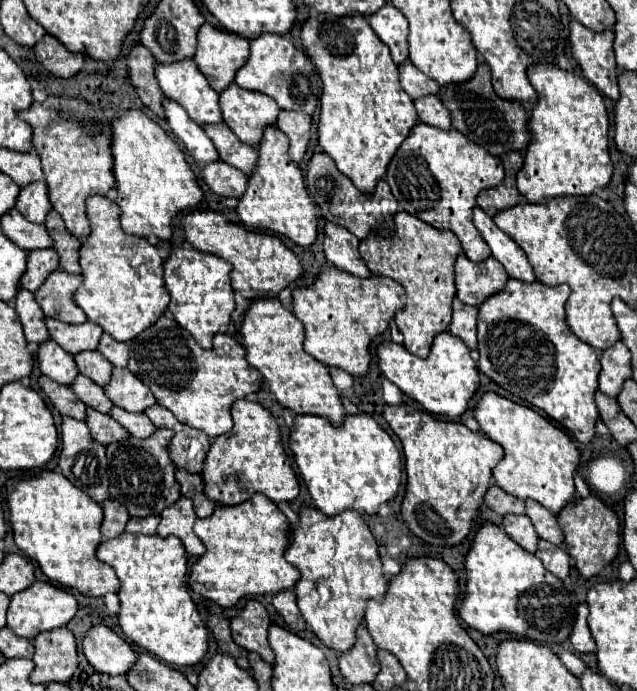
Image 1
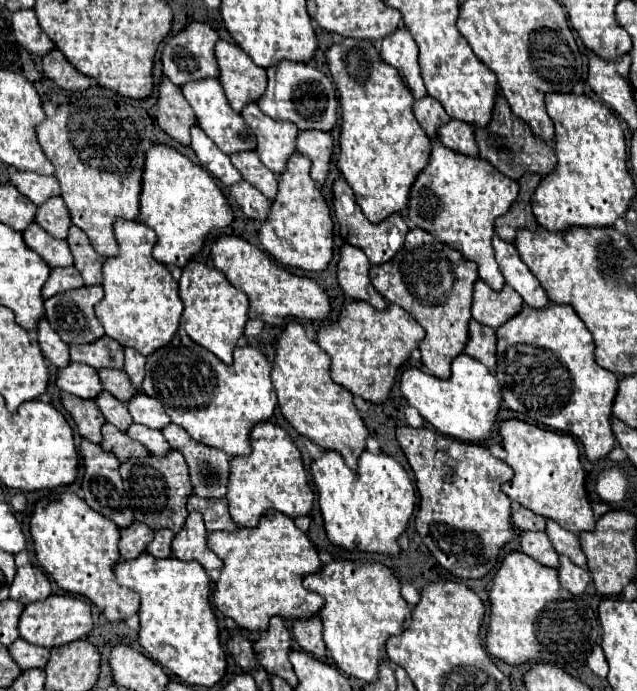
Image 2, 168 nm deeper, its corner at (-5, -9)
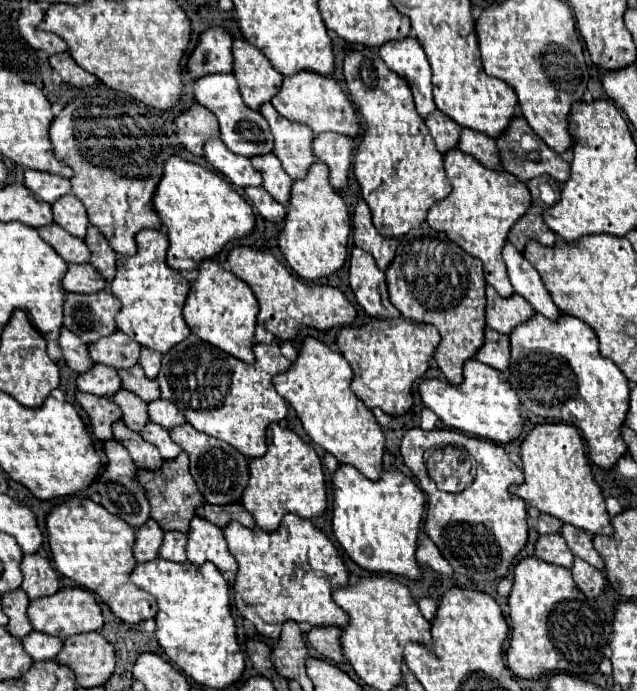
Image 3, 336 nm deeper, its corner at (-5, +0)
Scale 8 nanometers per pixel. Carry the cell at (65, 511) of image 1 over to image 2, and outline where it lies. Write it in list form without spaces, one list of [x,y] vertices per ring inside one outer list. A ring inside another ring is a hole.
[[[61,492],[55,500],[37,502],[29,518],[37,562],[61,590],[91,600],[111,622],[125,620],[139,610],[139,596],[119,586],[113,576],[113,564],[119,562],[119,528],[115,522],[89,508],[85,500],[71,492]]]

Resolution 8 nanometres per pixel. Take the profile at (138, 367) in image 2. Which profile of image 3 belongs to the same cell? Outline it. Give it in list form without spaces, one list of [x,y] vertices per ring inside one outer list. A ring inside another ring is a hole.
[[[143,347],[143,349],[141,349],[139,365],[145,369],[145,375],[147,375],[149,379],[157,379],[157,373],[159,373],[159,369],[161,369],[161,353]]]

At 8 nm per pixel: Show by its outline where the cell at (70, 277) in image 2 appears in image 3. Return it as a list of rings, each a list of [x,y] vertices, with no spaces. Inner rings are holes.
[[[69,265],[69,271],[63,277],[63,287],[71,293],[99,293],[107,289],[107,281],[97,273],[93,265]]]

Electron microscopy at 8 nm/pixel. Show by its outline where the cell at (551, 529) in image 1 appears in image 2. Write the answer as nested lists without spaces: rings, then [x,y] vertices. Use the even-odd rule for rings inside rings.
[[[547,520],[547,528],[545,528],[553,548],[557,554],[565,554],[569,556],[577,566],[585,566],[585,554],[581,554],[581,546],[579,546],[579,536],[575,532],[569,532],[565,528],[561,528],[557,522]]]

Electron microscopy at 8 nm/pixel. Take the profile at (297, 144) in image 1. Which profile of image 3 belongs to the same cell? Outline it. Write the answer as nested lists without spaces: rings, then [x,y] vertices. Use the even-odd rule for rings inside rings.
[[[319,133],[313,141],[315,157],[321,159],[331,173],[331,185],[343,189],[349,183],[349,167],[353,155],[353,139],[337,133]]]

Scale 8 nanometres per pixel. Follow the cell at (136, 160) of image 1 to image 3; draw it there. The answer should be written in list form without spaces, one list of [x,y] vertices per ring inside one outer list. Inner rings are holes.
[[[177,155],[169,157],[165,163],[165,173],[155,191],[153,205],[167,229],[167,265],[175,271],[199,269],[201,261],[219,255],[227,243],[249,237],[255,231],[255,213],[251,205],[233,191],[225,179]]]

